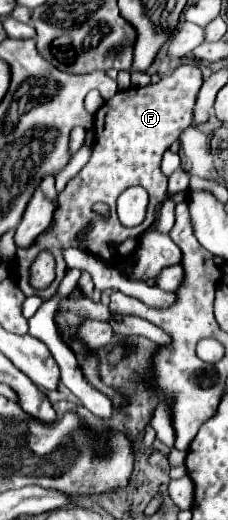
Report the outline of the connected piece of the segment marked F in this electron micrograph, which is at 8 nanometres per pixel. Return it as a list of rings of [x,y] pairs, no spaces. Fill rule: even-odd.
[[[182,64],[168,78],[162,78],[156,84],[120,90],[116,96],[106,100],[104,106],[94,114],[96,140],[94,140],[92,156],[90,156],[88,164],[60,192],[60,204],[54,214],[54,218],[56,218],[54,230],[40,234],[36,244],[32,244],[30,248],[26,248],[26,250],[18,248],[18,254],[16,254],[18,280],[16,280],[16,284],[20,286],[20,290],[26,296],[38,294],[44,300],[54,296],[60,280],[66,274],[66,262],[62,260],[60,248],[66,248],[66,246],[76,248],[78,246],[76,234],[86,226],[92,226],[92,232],[88,234],[88,238],[84,242],[84,248],[90,254],[94,254],[102,260],[128,258],[128,252],[132,252],[132,248],[128,248],[126,242],[130,242],[130,246],[136,246],[138,236],[144,234],[148,226],[154,222],[158,206],[164,204],[166,200],[172,200],[172,196],[168,194],[168,188],[166,188],[168,180],[166,180],[166,176],[160,174],[160,160],[162,160],[162,154],[170,148],[170,144],[180,138],[182,130],[192,126],[194,104],[196,104],[196,94],[200,90],[200,86],[202,86],[200,68],[194,64]],[[128,186],[142,186],[150,194],[148,216],[136,228],[124,228],[116,216],[116,198]],[[96,202],[108,204],[108,208],[110,208],[108,218],[102,218],[100,214],[96,214],[92,210],[92,206]],[[44,250],[50,252],[56,260],[56,278],[48,288],[36,290],[30,286],[30,266],[32,266],[34,258]]]

